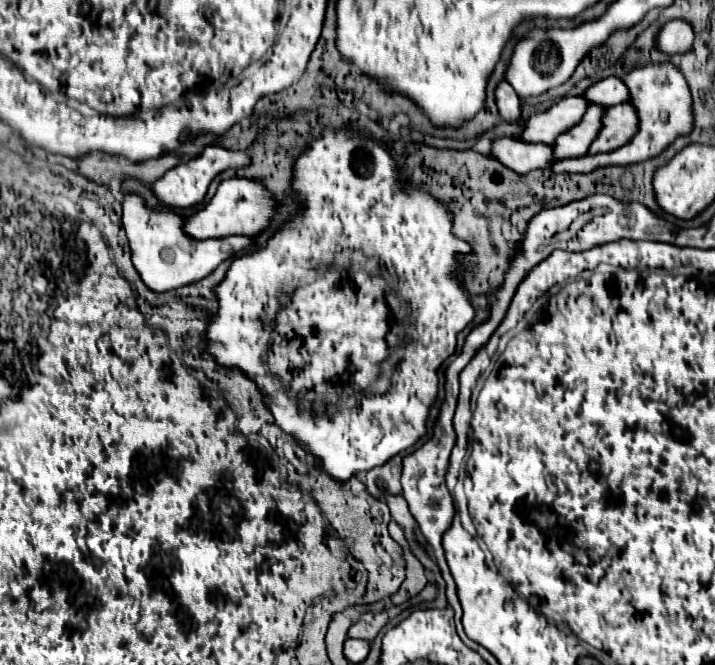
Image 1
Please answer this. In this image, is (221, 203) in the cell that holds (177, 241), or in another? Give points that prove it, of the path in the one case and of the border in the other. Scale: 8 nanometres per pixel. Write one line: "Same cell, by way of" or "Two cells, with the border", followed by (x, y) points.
Two cells, with the border (183, 217), (184, 233), (192, 239), (203, 241), (204, 239), (219, 239), (220, 237), (234, 235), (254, 237)

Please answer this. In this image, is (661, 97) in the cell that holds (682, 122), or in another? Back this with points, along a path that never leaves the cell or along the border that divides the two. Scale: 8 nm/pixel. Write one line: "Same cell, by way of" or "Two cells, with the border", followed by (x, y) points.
Same cell, by way of (676, 107)

